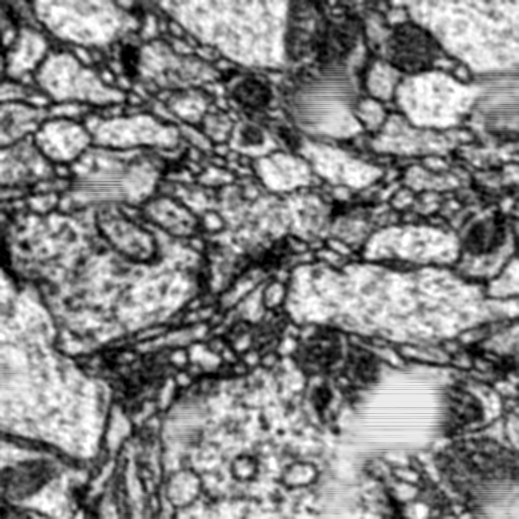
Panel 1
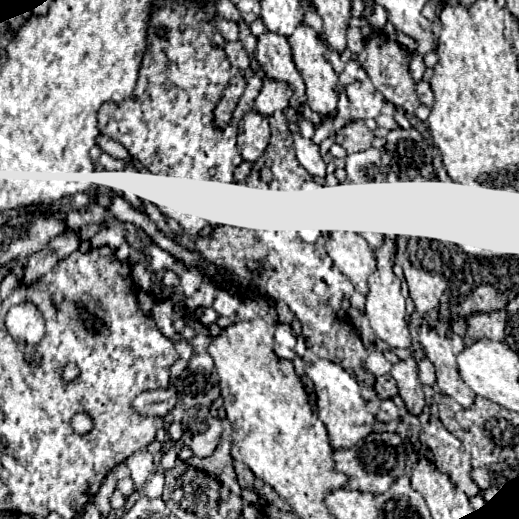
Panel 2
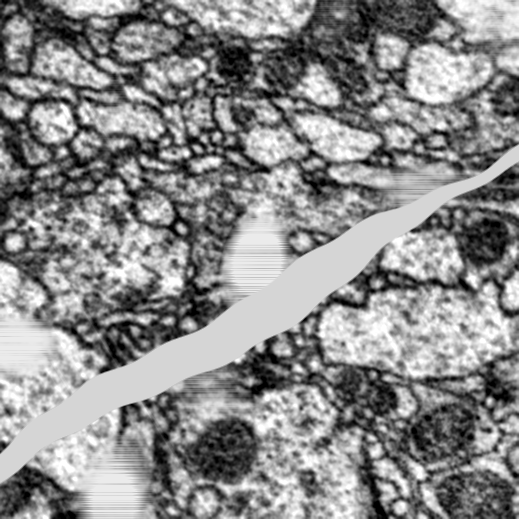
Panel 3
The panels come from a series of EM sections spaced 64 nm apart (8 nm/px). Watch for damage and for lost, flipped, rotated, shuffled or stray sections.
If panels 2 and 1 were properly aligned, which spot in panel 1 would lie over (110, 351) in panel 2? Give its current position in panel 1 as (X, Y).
(250, 420)

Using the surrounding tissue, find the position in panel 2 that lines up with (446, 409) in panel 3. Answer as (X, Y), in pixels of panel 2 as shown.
(221, 479)

